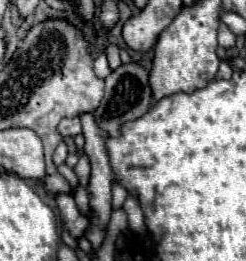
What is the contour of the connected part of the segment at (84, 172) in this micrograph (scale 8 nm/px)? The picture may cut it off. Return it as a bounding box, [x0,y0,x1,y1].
[74,155,90,187]

